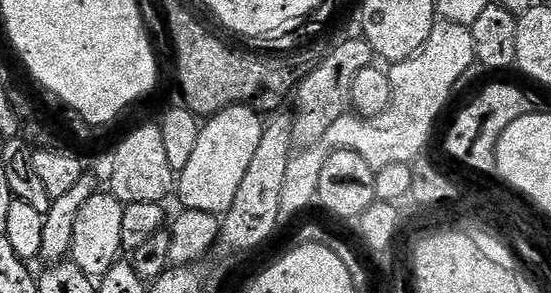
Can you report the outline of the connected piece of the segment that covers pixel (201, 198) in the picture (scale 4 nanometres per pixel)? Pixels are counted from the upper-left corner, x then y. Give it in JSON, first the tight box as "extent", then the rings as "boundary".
{"extent":[177,106,264,217],"boundary":[[[236,106],[221,110],[200,127],[197,147],[193,149],[185,170],[177,176],[177,197],[179,196],[184,209],[205,210],[217,217],[222,217],[229,211],[233,206],[233,198],[237,198],[237,189],[249,170],[249,161],[253,159],[253,153],[261,142],[264,123],[264,117],[254,107]]]}

